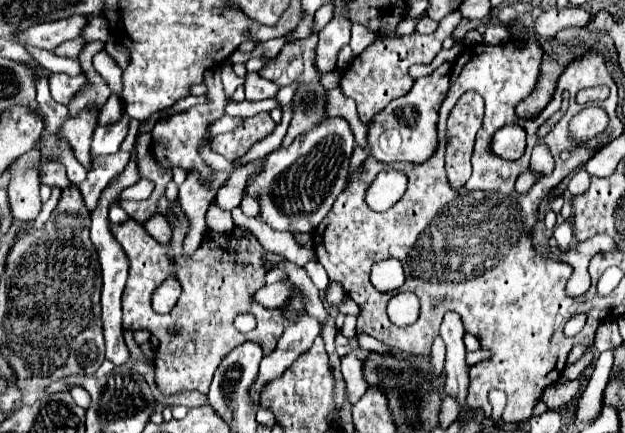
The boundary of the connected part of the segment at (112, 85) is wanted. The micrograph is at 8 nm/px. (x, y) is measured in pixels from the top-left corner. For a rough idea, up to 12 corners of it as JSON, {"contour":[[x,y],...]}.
{"contour":[[107,51],[93,57],[93,67],[115,95],[123,91],[123,69]]}

